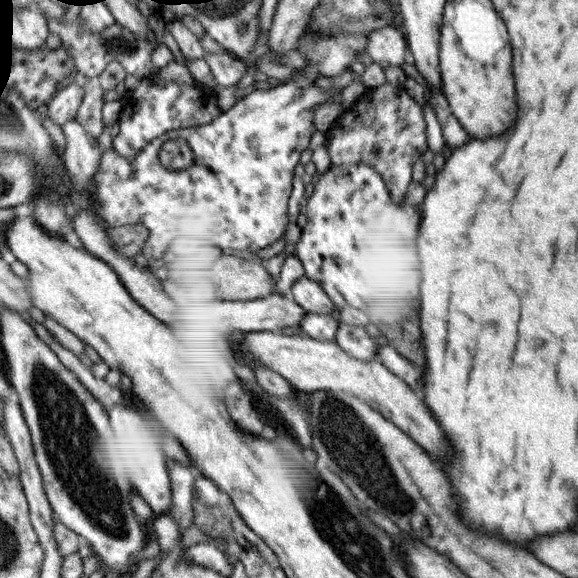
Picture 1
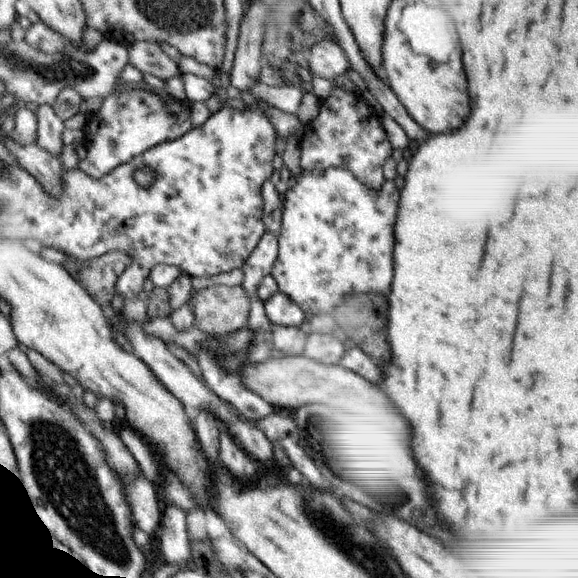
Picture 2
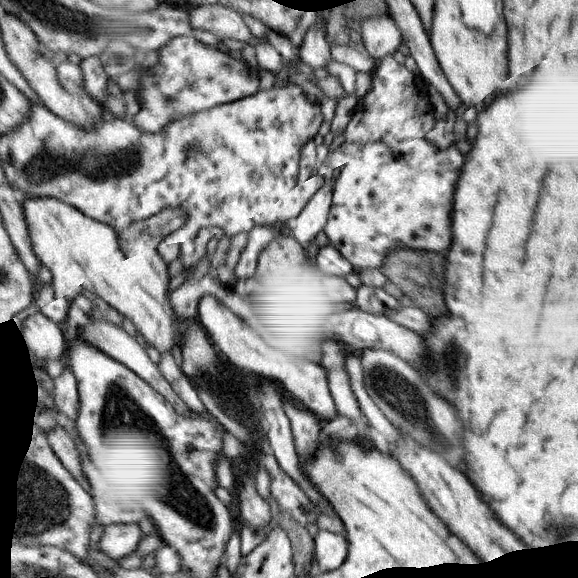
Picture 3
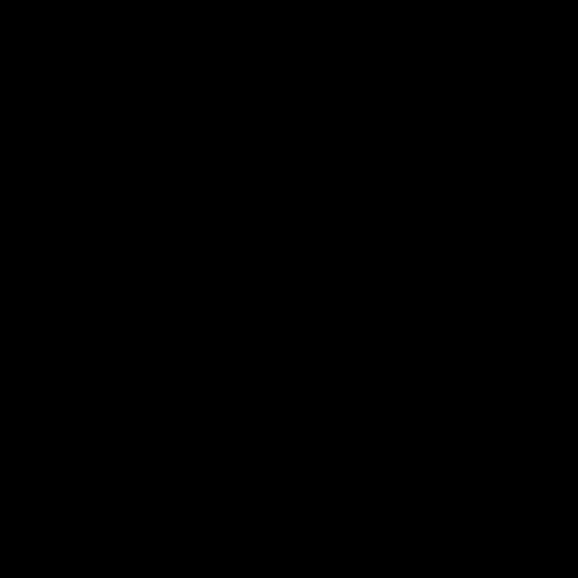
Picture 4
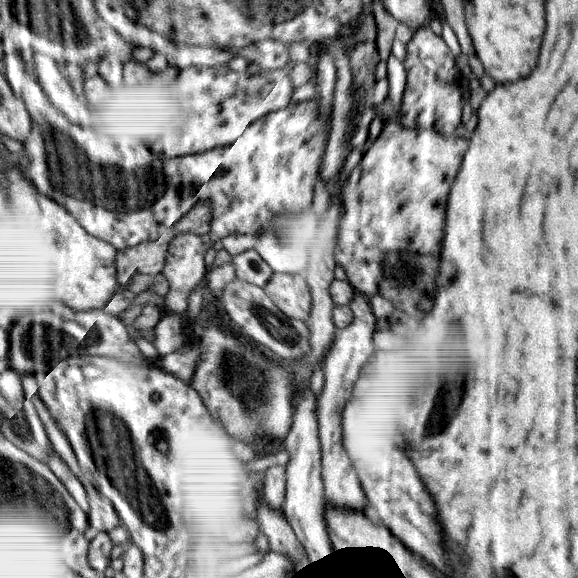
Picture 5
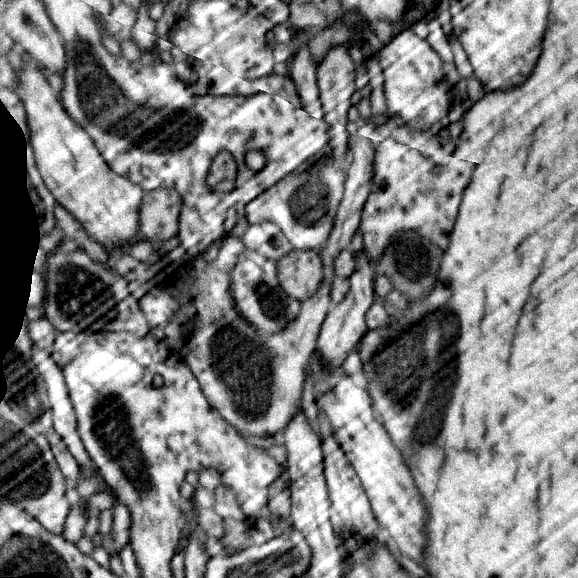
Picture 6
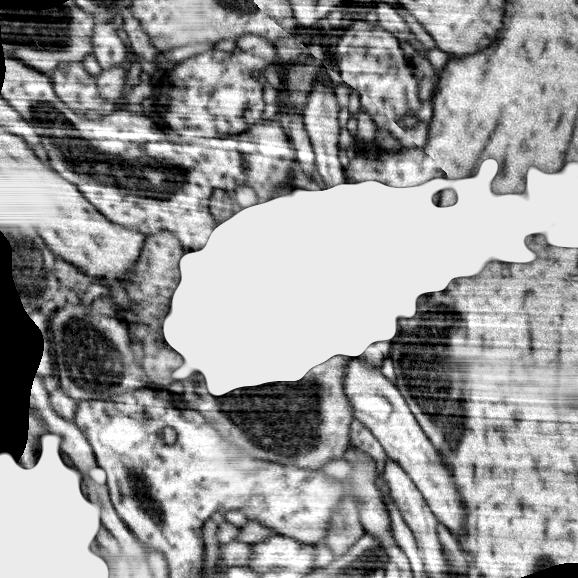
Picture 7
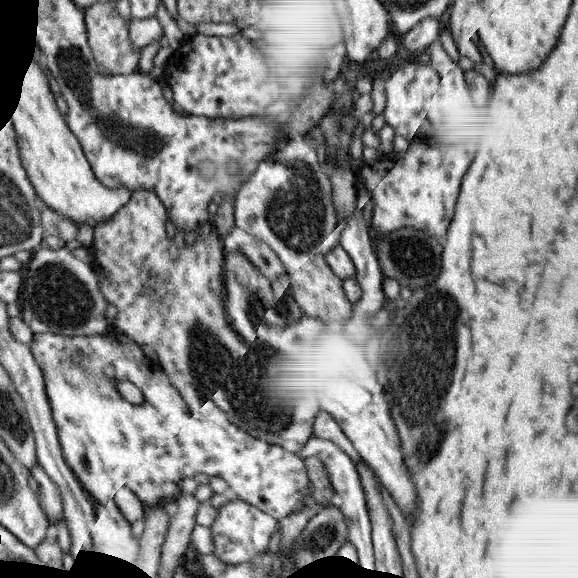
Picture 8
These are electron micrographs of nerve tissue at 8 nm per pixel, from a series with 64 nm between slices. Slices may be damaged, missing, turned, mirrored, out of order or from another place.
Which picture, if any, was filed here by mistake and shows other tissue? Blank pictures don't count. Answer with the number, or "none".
none

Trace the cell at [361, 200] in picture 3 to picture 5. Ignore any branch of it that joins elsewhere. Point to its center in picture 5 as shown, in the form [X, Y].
[397, 191]

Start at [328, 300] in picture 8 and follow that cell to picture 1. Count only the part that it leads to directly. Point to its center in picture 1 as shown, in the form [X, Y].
[238, 279]

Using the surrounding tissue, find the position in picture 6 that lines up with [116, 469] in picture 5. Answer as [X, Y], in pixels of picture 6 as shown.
[112, 440]

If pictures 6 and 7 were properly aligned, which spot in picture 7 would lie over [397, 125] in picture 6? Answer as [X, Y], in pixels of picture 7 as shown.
[387, 149]

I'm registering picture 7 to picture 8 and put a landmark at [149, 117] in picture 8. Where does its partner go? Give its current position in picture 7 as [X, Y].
[146, 151]

